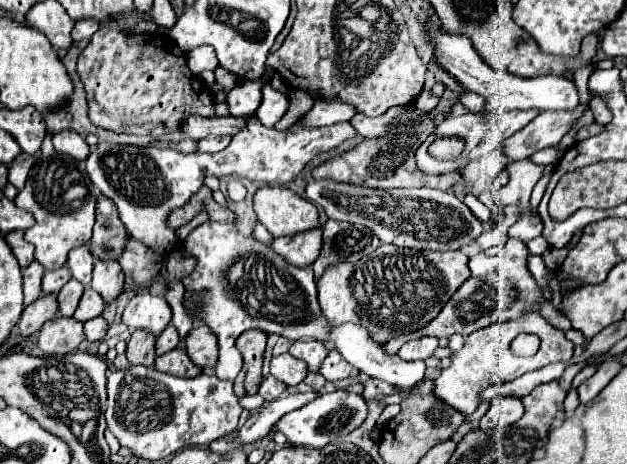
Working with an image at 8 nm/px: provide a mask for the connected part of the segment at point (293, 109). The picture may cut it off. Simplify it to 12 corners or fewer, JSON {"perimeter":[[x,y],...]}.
{"perimeter":[[289,89],[287,113],[275,125],[287,129],[301,113],[313,107],[313,99],[303,89]]}

